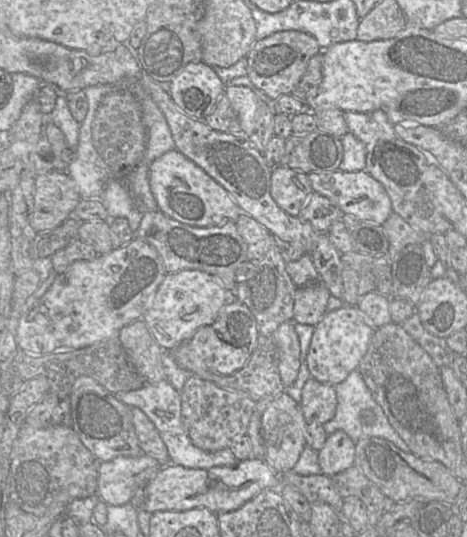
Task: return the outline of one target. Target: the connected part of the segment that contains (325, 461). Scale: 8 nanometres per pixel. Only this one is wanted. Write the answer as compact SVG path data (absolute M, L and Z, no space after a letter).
M344 431L327 437L324 447L318 451L322 474L333 476L355 465L355 441Z

